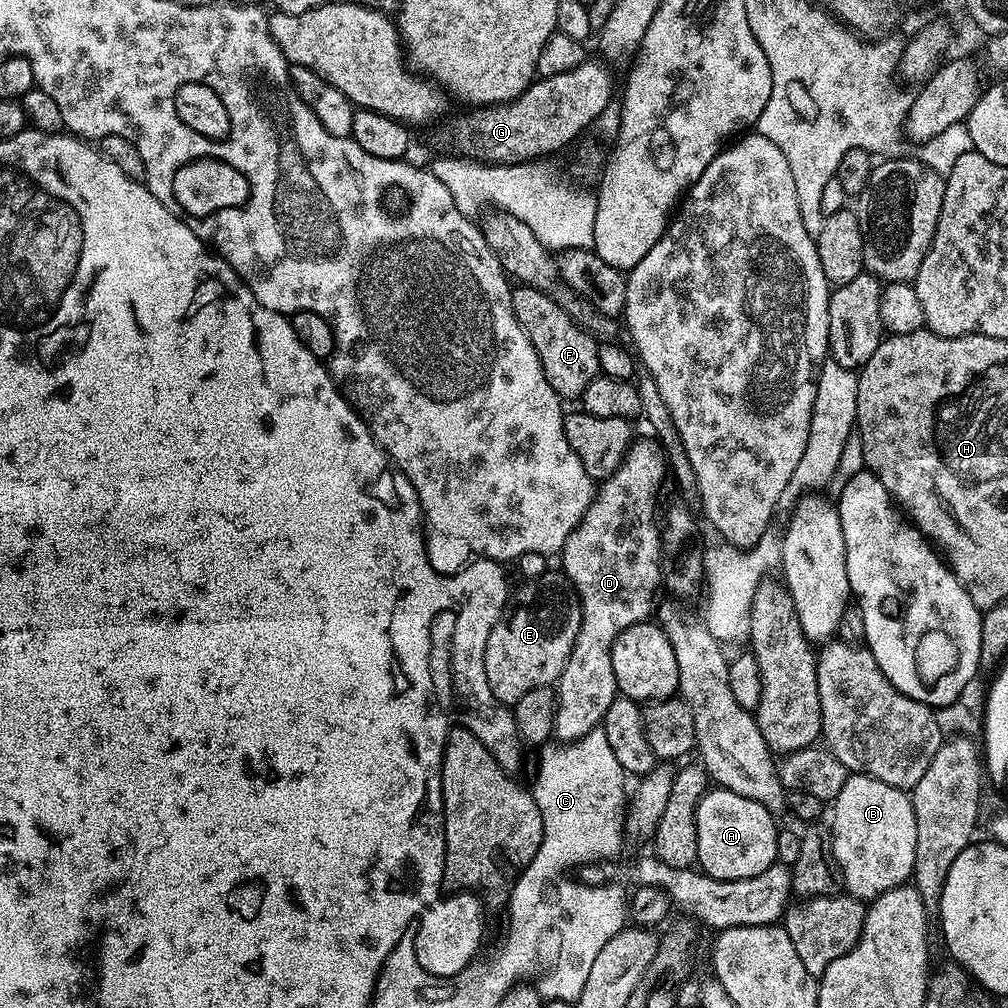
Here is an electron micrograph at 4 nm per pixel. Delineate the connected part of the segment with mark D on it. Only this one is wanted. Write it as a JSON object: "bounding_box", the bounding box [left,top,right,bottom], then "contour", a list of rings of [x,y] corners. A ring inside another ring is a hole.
{"bounding_box":[554,439,666,741],"contour":[[[637,439],[613,473],[595,489],[583,518],[563,546],[562,570],[580,595],[584,617],[558,681],[554,732],[561,741],[576,740],[603,721],[610,702],[618,695],[612,665],[614,642],[622,630],[645,623],[657,607],[656,591],[662,588],[662,528],[658,520],[656,524],[656,495],[664,476],[666,480],[666,453],[660,441]]]}

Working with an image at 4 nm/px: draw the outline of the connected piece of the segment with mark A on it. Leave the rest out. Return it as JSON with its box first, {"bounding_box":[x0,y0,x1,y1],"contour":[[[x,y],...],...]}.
{"bounding_box":[696,786,777,880],"contour":[[[716,786],[704,793],[698,802],[696,825],[698,826],[698,854],[696,859],[705,876],[713,876],[719,880],[737,880],[738,878],[754,878],[754,874],[762,874],[776,859],[777,817],[766,806],[754,802],[750,798],[742,798],[742,794],[734,794],[730,790]]]}

